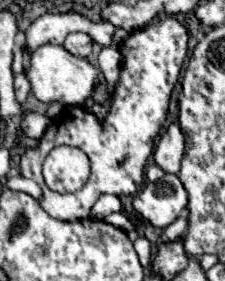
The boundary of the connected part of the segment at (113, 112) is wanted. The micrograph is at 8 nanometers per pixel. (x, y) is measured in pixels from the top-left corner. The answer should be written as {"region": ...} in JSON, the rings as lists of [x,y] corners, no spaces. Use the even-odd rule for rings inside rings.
{"region":[[[173,16],[159,20],[157,24],[147,24],[129,32],[123,40],[121,52],[121,76],[117,90],[111,98],[111,108],[105,118],[91,114],[83,106],[65,106],[63,112],[51,120],[39,146],[35,150],[25,150],[21,156],[21,174],[25,178],[35,180],[43,190],[41,206],[47,214],[57,220],[85,220],[89,218],[89,210],[97,202],[101,194],[115,196],[133,196],[143,184],[145,164],[149,154],[153,152],[153,142],[161,132],[171,92],[179,80],[183,60],[187,56],[189,46],[189,30]],[[57,146],[75,146],[83,150],[91,160],[91,176],[83,190],[73,194],[59,194],[47,188],[41,176],[41,164],[47,154]]]}

